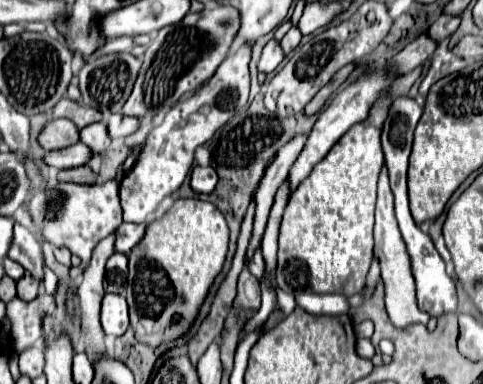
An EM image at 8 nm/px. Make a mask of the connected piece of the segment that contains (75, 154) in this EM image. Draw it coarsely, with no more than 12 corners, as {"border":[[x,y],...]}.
{"border":[[81,142],[45,152],[43,162],[59,170],[83,166],[87,146]]}

